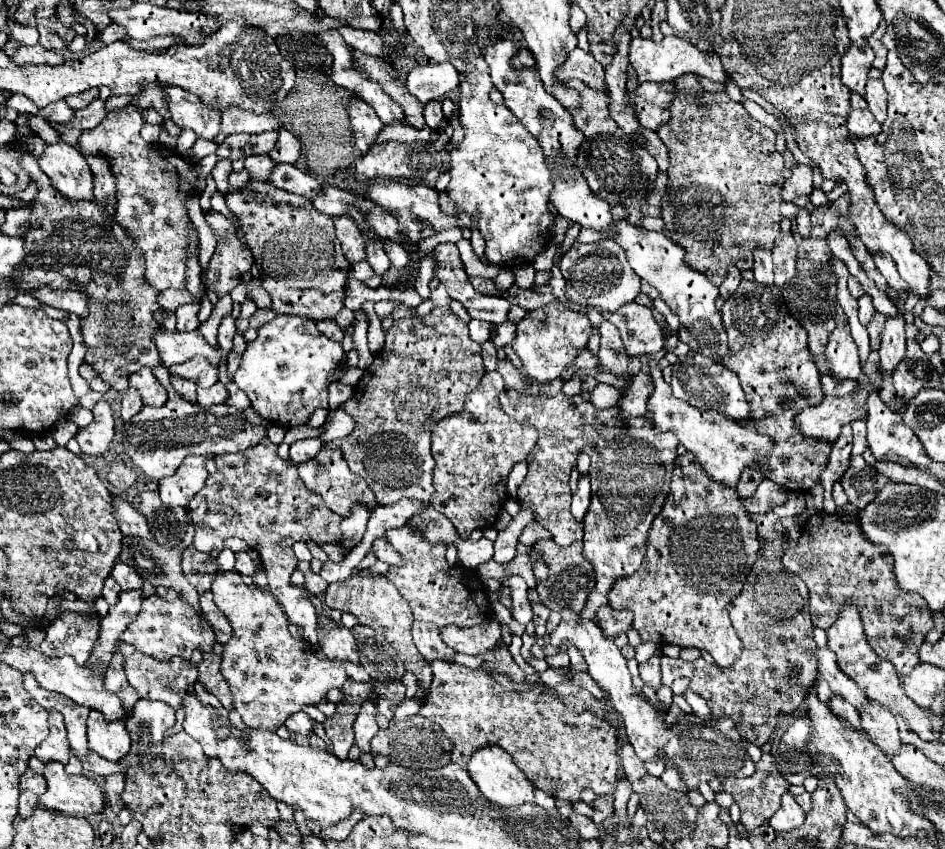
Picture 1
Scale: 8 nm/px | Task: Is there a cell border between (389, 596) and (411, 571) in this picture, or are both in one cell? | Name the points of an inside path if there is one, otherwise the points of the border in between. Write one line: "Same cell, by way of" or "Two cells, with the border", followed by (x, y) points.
Two cells, with the border (385, 575), (385, 578), (397, 587), (401, 596), (409, 603), (414, 616), (411, 628), (413, 642), (417, 650), (430, 663)

